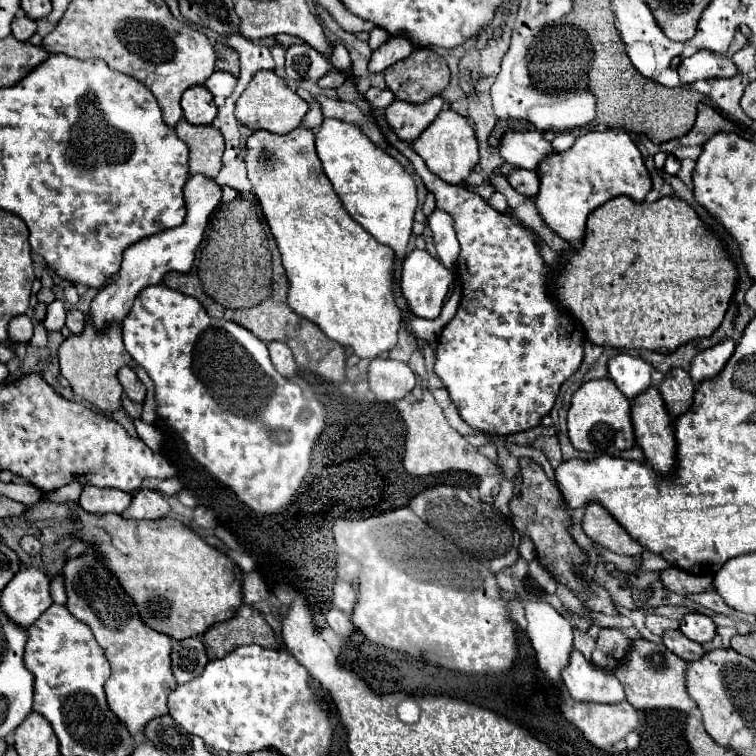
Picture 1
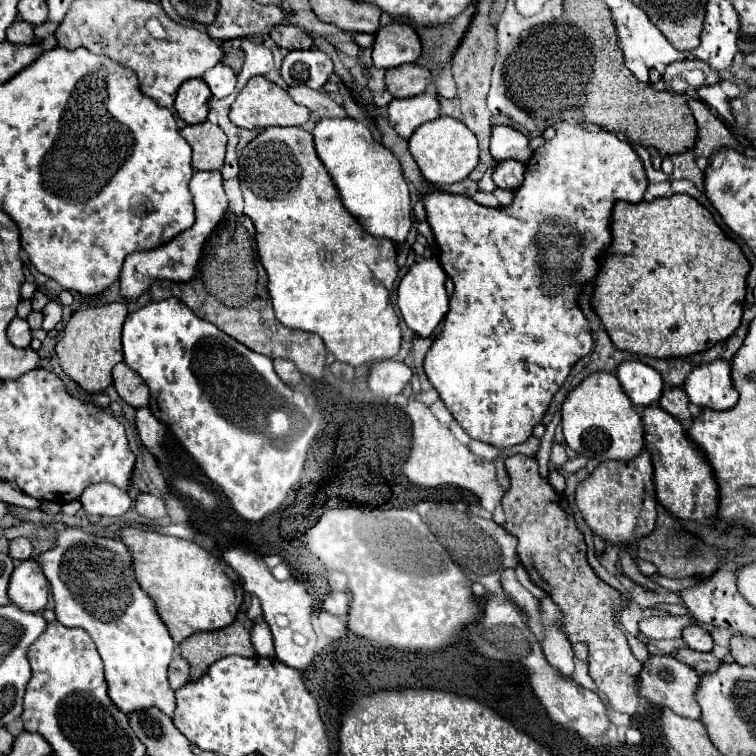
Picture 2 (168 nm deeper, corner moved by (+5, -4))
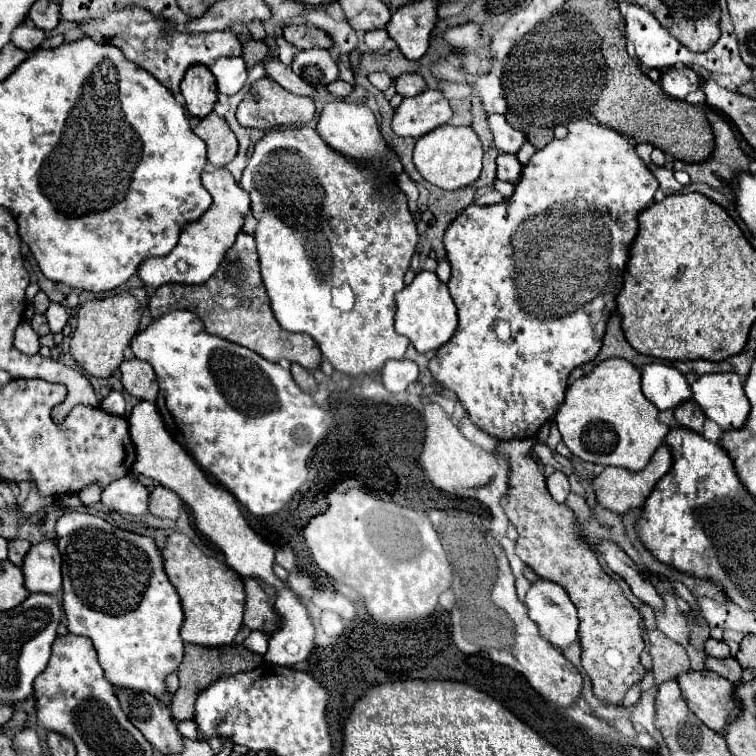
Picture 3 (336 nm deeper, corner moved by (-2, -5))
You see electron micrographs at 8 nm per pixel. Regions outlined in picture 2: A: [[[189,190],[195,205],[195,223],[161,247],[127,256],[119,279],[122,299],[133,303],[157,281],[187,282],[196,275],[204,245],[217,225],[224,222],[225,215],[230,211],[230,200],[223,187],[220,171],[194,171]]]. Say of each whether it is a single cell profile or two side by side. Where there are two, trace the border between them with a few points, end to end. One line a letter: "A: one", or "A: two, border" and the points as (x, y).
A: one

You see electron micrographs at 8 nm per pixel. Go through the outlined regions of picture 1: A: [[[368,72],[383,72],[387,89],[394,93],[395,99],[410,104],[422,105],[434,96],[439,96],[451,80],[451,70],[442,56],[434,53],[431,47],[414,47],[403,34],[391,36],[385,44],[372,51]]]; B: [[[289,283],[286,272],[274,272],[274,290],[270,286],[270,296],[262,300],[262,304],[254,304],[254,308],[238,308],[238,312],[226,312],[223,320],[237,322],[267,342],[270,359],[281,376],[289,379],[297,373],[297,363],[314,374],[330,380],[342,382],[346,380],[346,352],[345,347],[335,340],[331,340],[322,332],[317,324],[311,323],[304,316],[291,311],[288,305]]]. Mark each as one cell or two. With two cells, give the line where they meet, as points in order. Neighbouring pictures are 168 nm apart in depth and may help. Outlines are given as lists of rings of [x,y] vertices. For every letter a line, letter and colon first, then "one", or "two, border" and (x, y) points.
A: two, border (415, 47), (403, 59), (392, 63), (382, 71)
B: two, border (267, 343), (272, 340), (282, 341), (289, 348), (296, 361)

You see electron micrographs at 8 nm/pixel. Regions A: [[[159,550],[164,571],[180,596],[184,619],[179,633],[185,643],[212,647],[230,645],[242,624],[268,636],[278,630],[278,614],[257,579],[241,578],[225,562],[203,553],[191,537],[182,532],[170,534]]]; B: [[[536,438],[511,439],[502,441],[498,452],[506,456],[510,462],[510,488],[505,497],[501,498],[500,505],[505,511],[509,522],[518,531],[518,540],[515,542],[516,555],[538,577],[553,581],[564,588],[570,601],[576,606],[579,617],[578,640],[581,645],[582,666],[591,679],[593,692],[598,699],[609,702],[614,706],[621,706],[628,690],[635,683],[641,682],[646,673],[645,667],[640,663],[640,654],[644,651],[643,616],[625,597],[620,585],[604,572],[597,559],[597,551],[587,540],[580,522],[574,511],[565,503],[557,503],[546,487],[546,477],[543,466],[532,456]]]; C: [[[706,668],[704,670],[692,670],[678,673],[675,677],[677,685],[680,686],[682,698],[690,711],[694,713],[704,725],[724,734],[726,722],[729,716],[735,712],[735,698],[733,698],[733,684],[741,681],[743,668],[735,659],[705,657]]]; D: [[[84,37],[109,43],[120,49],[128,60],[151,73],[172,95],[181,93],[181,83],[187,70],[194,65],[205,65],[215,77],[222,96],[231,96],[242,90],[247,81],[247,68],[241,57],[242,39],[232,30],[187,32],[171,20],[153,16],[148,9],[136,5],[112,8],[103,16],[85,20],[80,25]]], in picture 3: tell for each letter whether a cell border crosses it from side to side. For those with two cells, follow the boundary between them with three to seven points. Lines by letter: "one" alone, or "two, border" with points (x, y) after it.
A: two, border (243, 578), (245, 592), (242, 613), (243, 623)
B: one
C: two, border (705, 669), (716, 672), (733, 683)
D: two, border (240, 56), (222, 56), (209, 68)

